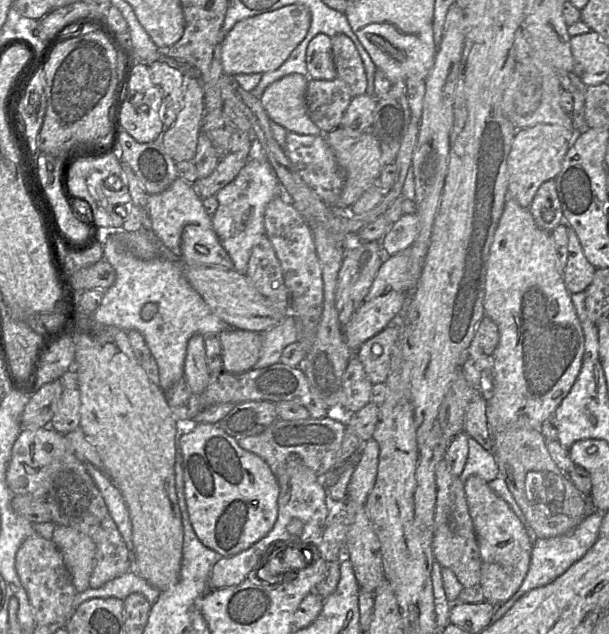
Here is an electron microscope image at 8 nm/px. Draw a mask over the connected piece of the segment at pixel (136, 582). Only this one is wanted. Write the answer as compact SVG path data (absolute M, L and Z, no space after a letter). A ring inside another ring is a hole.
M133 571L106 582L99 588L87 588L83 592L77 592L73 599L73 612L85 600L91 598L115 597L124 600L132 593L142 594L151 604L153 604L161 592L150 585L145 579Z

